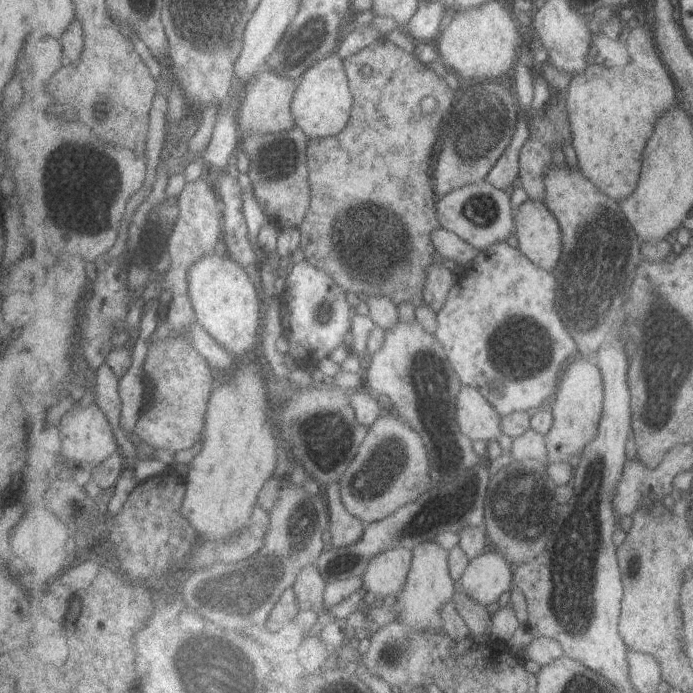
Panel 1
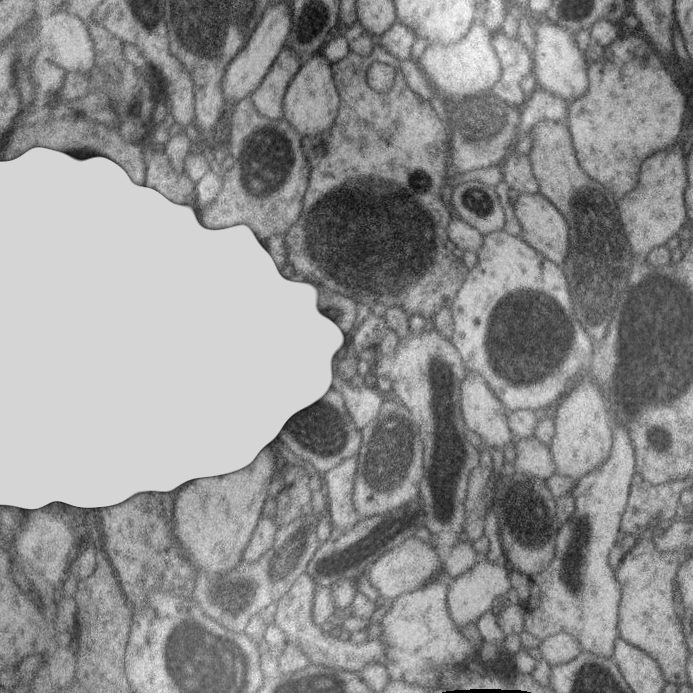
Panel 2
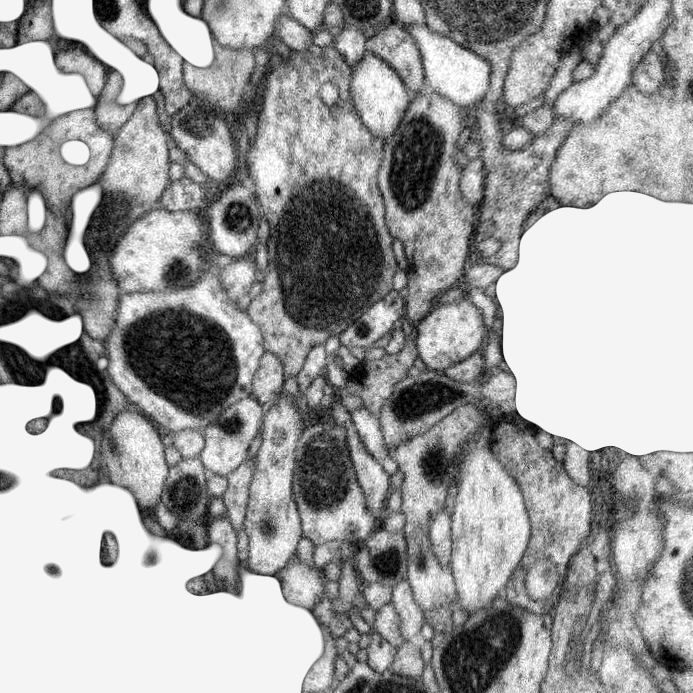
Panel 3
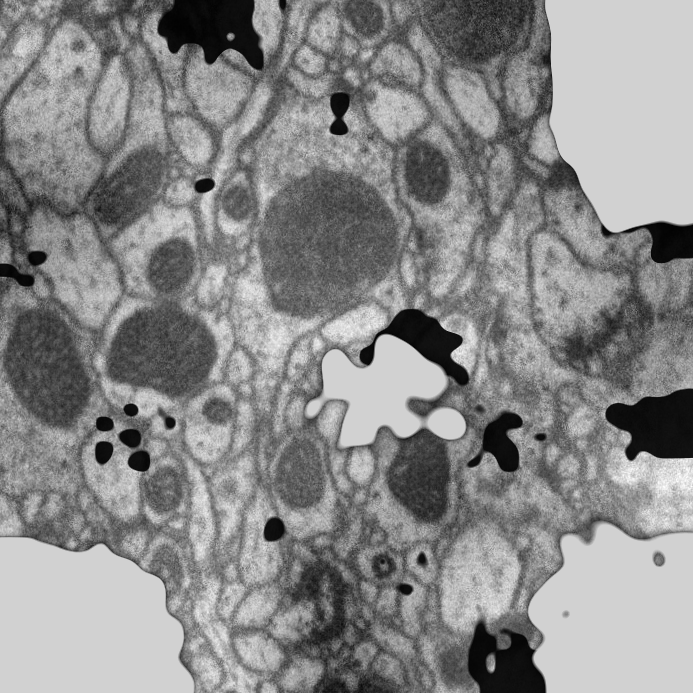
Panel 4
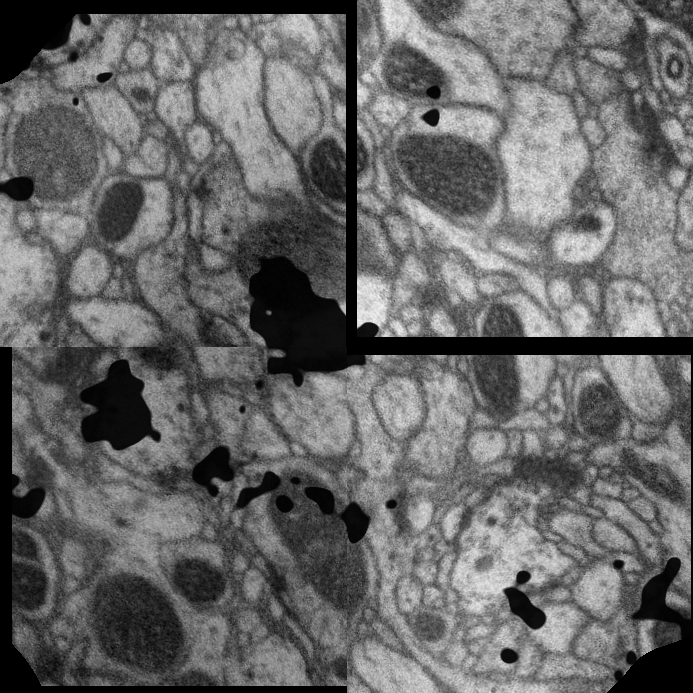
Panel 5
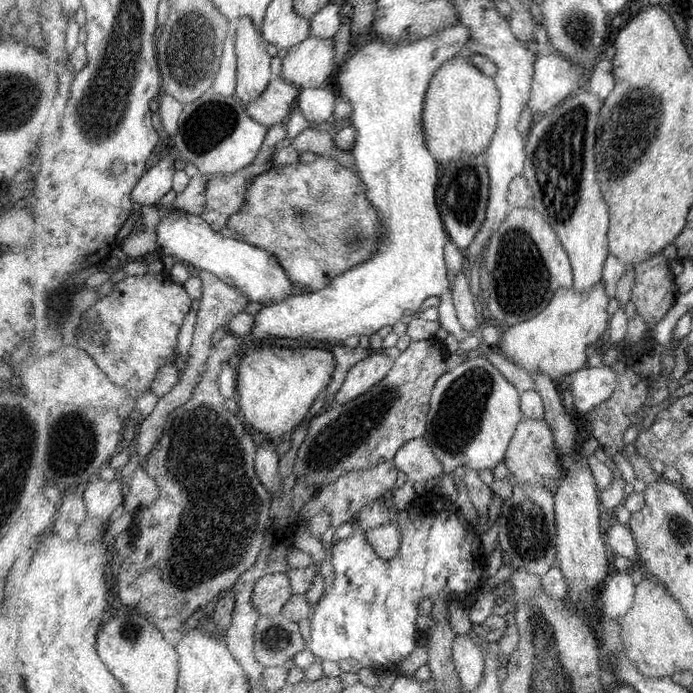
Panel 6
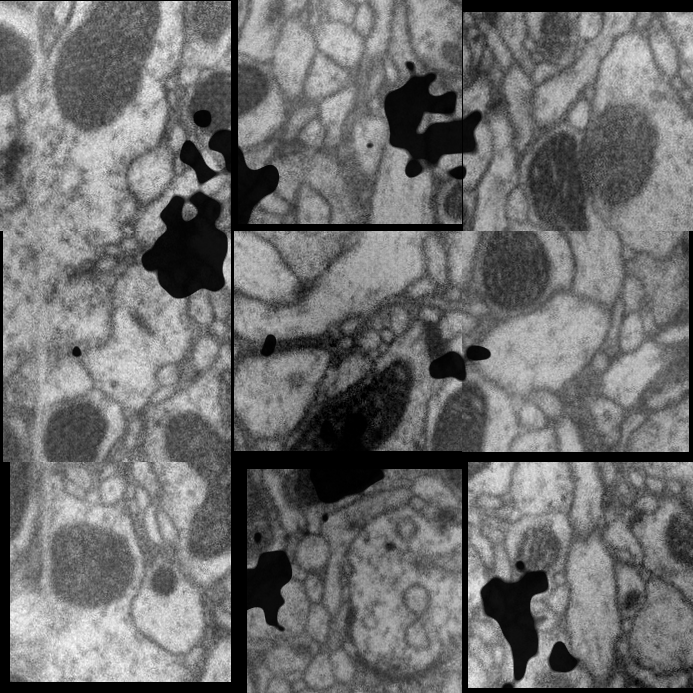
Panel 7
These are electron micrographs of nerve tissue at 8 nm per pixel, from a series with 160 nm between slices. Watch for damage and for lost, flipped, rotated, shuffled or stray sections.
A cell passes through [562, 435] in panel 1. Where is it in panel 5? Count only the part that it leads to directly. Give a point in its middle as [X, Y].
[638, 330]

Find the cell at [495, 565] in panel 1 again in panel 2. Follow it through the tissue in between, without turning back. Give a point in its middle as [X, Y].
[472, 596]

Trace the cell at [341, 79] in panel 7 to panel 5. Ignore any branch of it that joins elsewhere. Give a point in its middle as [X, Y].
[152, 158]

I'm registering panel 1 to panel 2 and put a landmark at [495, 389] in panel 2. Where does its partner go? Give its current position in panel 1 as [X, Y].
[490, 399]

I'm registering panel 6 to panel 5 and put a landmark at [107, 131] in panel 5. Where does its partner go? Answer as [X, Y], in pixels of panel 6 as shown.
[237, 55]

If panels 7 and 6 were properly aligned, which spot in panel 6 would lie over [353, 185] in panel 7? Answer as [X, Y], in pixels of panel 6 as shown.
[343, 194]

